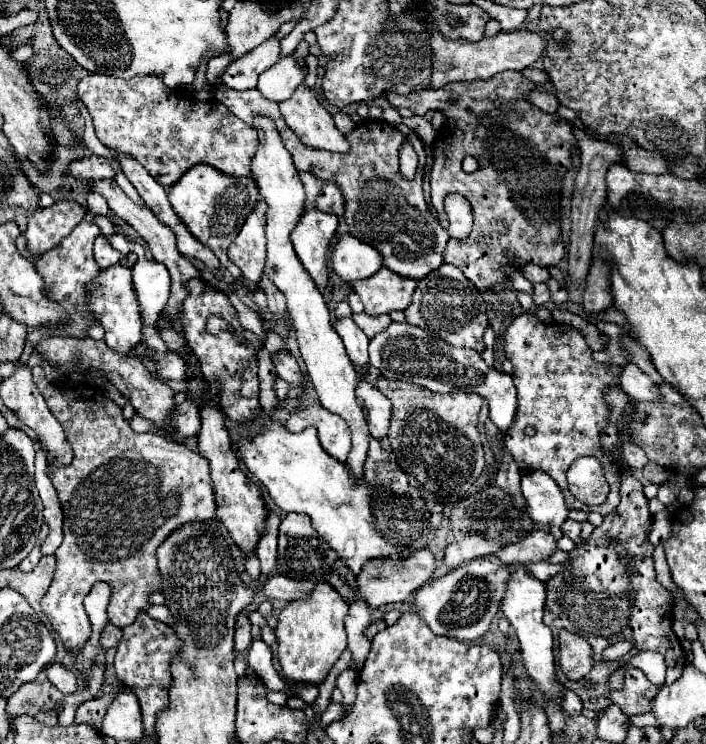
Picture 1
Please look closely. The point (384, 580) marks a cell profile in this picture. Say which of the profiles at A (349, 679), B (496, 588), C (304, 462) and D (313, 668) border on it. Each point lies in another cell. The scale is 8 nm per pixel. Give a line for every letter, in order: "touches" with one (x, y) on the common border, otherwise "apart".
A: apart
B: touches (416, 590)
C: touches (390, 556)
D: touches (335, 589)

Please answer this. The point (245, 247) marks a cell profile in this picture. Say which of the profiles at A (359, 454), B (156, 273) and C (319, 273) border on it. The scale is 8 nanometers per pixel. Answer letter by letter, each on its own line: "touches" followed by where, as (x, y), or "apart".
A: touches (264, 233)
B: apart
C: apart

